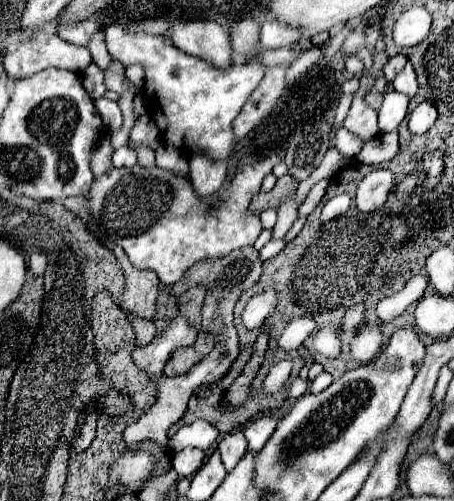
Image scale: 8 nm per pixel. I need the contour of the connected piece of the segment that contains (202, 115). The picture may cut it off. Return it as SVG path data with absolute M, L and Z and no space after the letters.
M112 23L106 29L106 47L110 55L118 61L134 61L142 63L146 69L146 85L144 85L144 97L148 99L148 111L152 119L156 121L164 141L172 143L174 147L192 147L194 151L204 151L212 159L228 159L232 147L236 145L236 137L232 135L232 121L252 95L252 91L260 85L264 77L264 65L260 63L232 63L226 69L218 69L208 61L192 59L192 65L188 65L188 57L184 51L176 49L164 35L128 35L120 25Z

